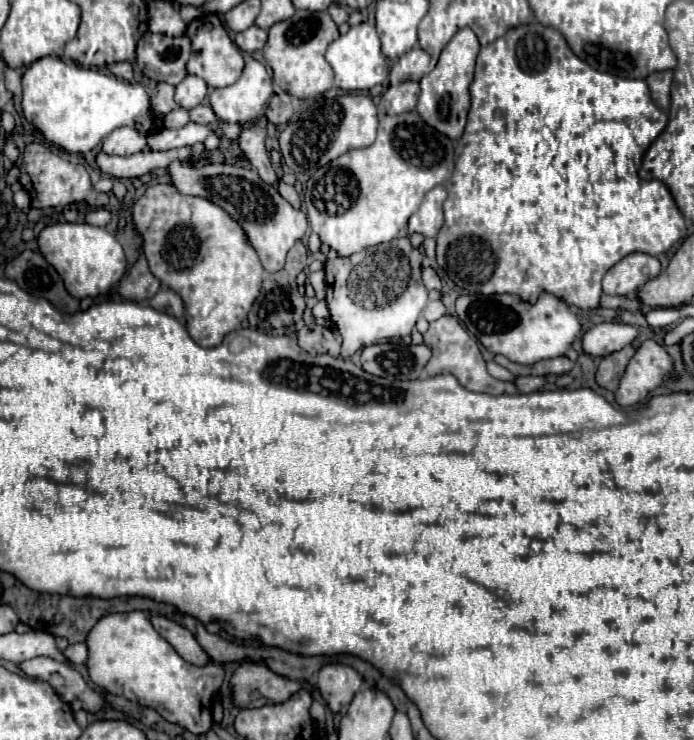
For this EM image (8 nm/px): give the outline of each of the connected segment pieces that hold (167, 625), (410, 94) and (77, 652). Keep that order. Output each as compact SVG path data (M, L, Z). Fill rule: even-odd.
M150 616L150 622L156 628L156 632L162 638L166 638L184 660L188 660L192 664L206 664L210 660L208 654L196 642L196 638L184 626L176 624L174 620L168 620L164 616Z
M402 82L396 86L390 86L384 94L380 104L388 114L400 114L400 112L410 112L416 108L416 100L420 94L418 82Z
M70 644L64 654L68 656L70 662L74 662L76 666L82 666L86 662L86 646L84 644Z

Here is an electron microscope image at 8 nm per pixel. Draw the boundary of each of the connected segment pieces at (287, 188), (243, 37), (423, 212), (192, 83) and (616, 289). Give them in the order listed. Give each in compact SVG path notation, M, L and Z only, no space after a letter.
M280 180L280 182L278 182L278 192L280 192L280 196L286 198L294 208L300 208L300 198L298 198L298 192L294 190L294 186L290 186L290 184L286 184L284 180Z
M252 26L240 34L236 34L236 44L240 50L244 52L256 52L256 50L262 50L264 44L268 40L268 32L258 28L258 26Z
M444 186L432 188L426 196L424 202L420 204L418 212L410 218L410 234L420 232L422 236L436 236L440 226L444 224L444 212L442 204L448 198Z
M186 76L178 86L176 86L176 96L174 100L186 108L186 110L192 110L194 106L202 104L202 100L206 98L208 94L208 86L204 80L200 80L198 76Z
M634 252L624 256L618 264L614 264L604 280L604 294L634 294L642 284L660 274L660 260L656 256Z

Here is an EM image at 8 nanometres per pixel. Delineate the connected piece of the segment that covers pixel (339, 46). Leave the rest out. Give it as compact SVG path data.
M370 24L352 26L348 34L334 40L326 50L326 60L334 68L334 86L342 90L370 90L376 84L382 84L388 76L388 64L380 50L380 38L376 28Z

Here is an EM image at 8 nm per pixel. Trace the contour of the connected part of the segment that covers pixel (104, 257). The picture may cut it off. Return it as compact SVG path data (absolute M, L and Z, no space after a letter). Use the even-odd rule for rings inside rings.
M88 222L52 224L40 232L38 248L46 262L52 264L56 272L62 276L66 290L74 298L94 298L98 294L104 294L122 278L124 250L120 242L114 238L114 234L110 234L106 228L92 226Z

